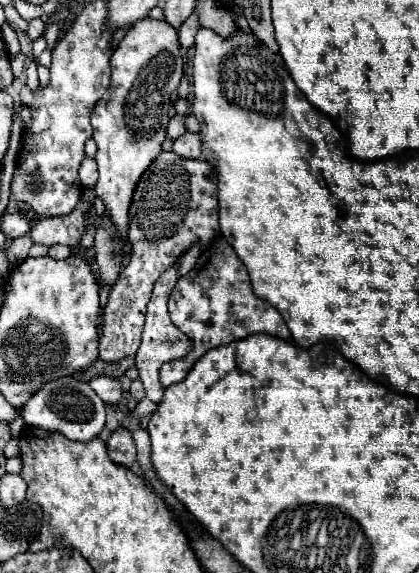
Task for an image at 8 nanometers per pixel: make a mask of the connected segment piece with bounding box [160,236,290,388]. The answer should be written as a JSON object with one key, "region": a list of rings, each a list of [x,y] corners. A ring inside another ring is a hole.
{"region":[[[218,236],[214,244],[210,244],[210,248],[202,252],[196,266],[176,282],[170,294],[168,308],[174,326],[190,336],[190,340],[194,340],[194,350],[182,360],[162,364],[160,384],[164,388],[184,380],[190,368],[202,358],[202,352],[208,352],[210,348],[230,344],[256,332],[290,340],[286,322],[274,306],[254,296],[246,268],[240,264],[234,250],[222,236]]]}

